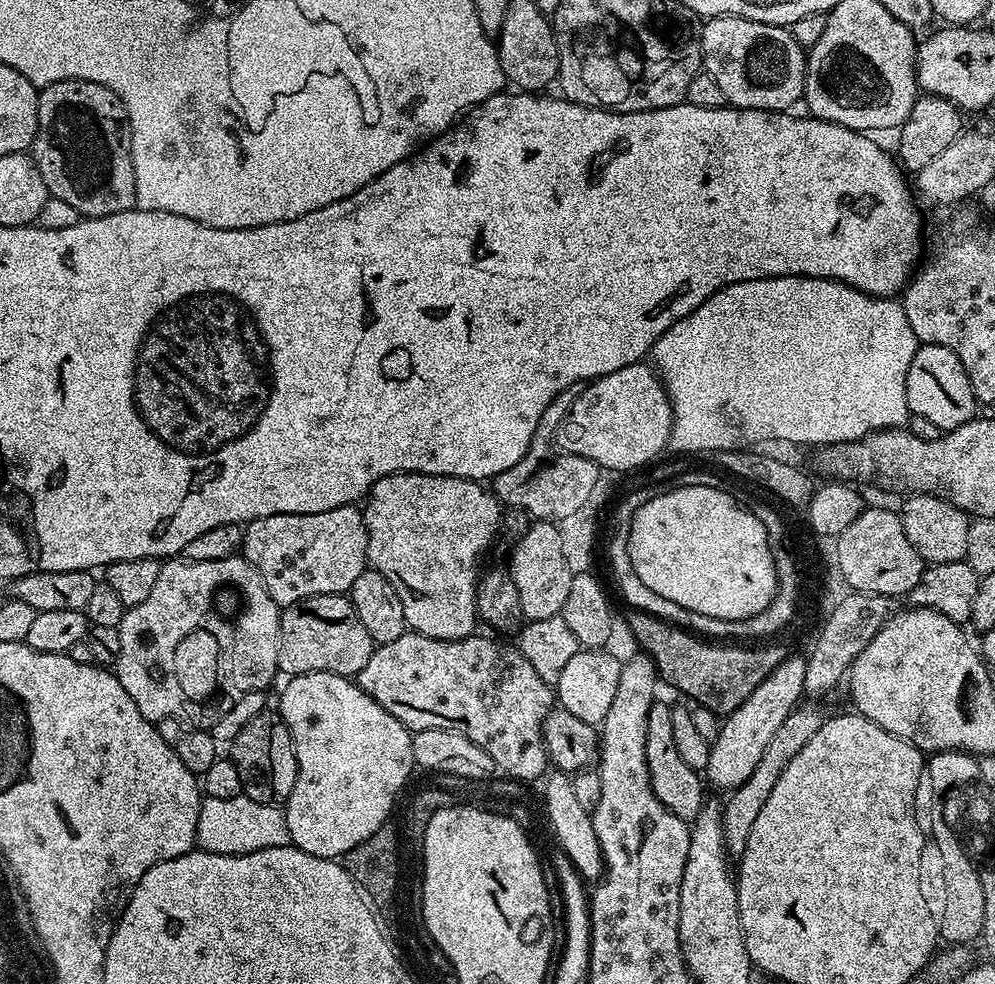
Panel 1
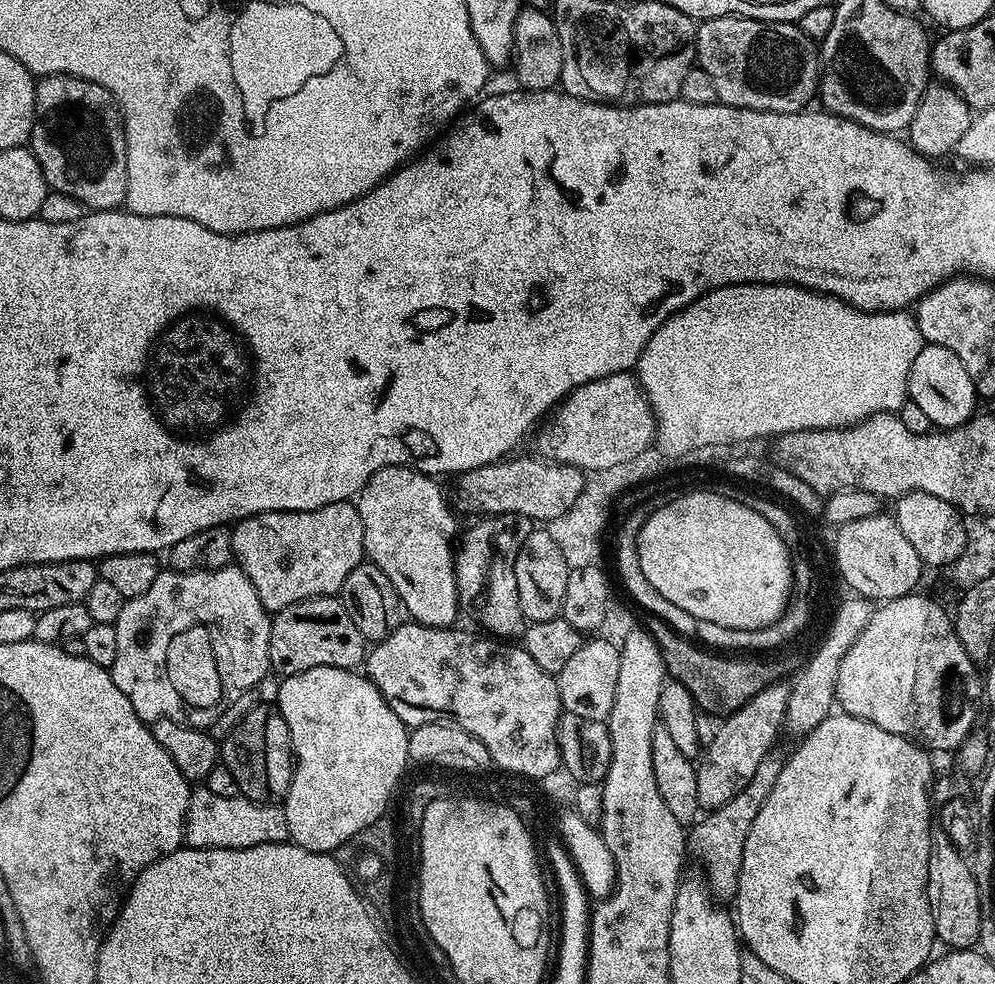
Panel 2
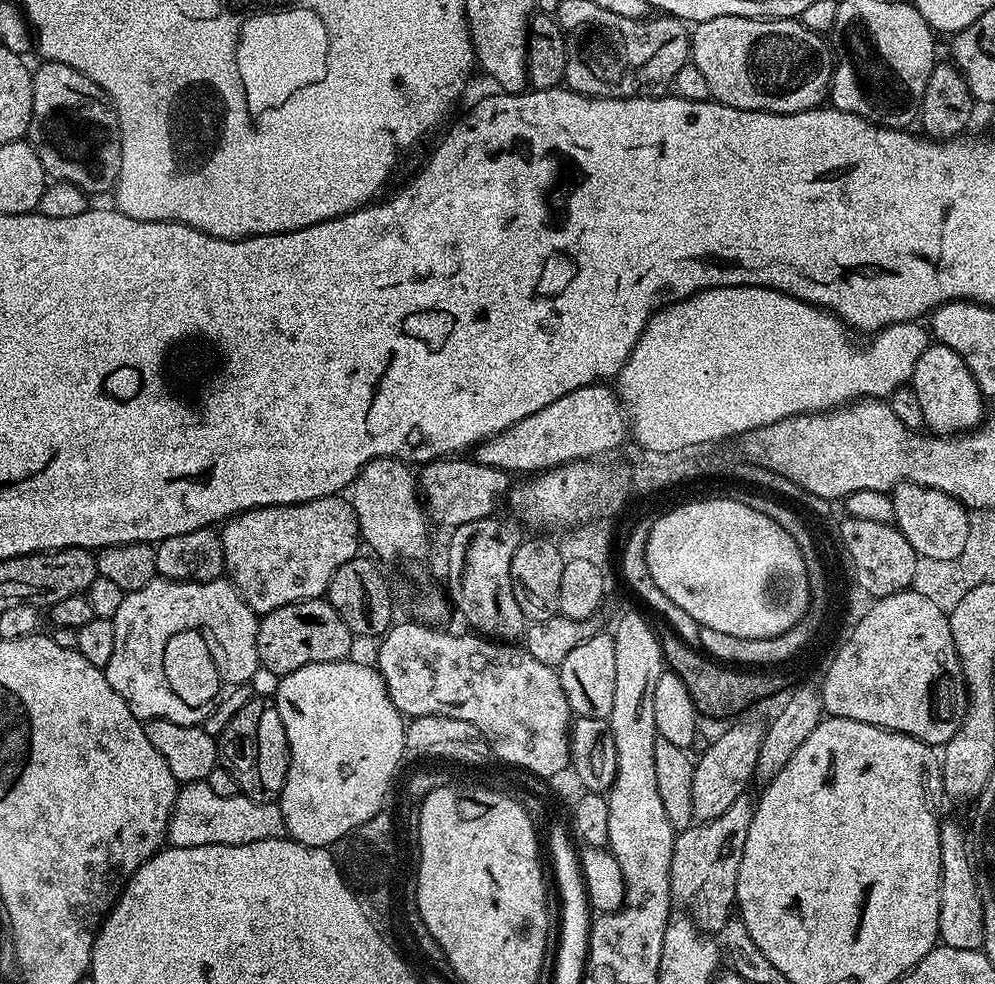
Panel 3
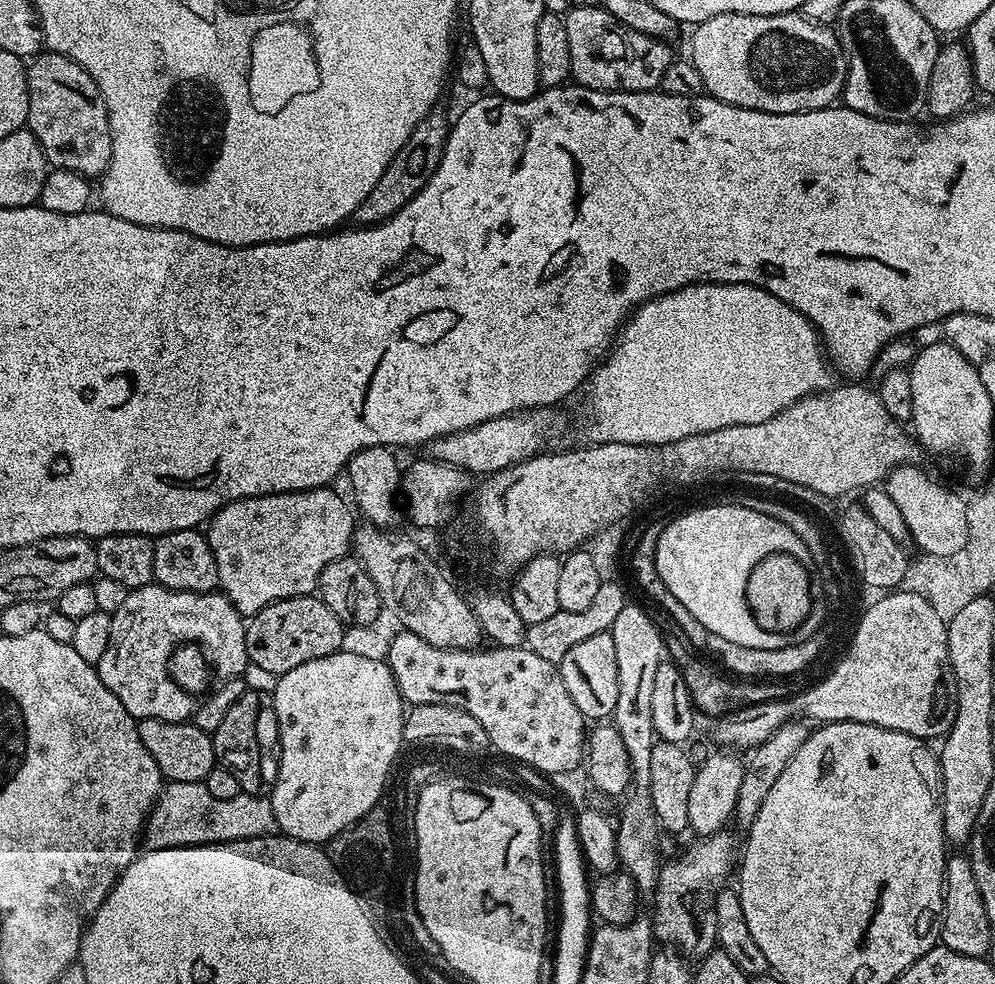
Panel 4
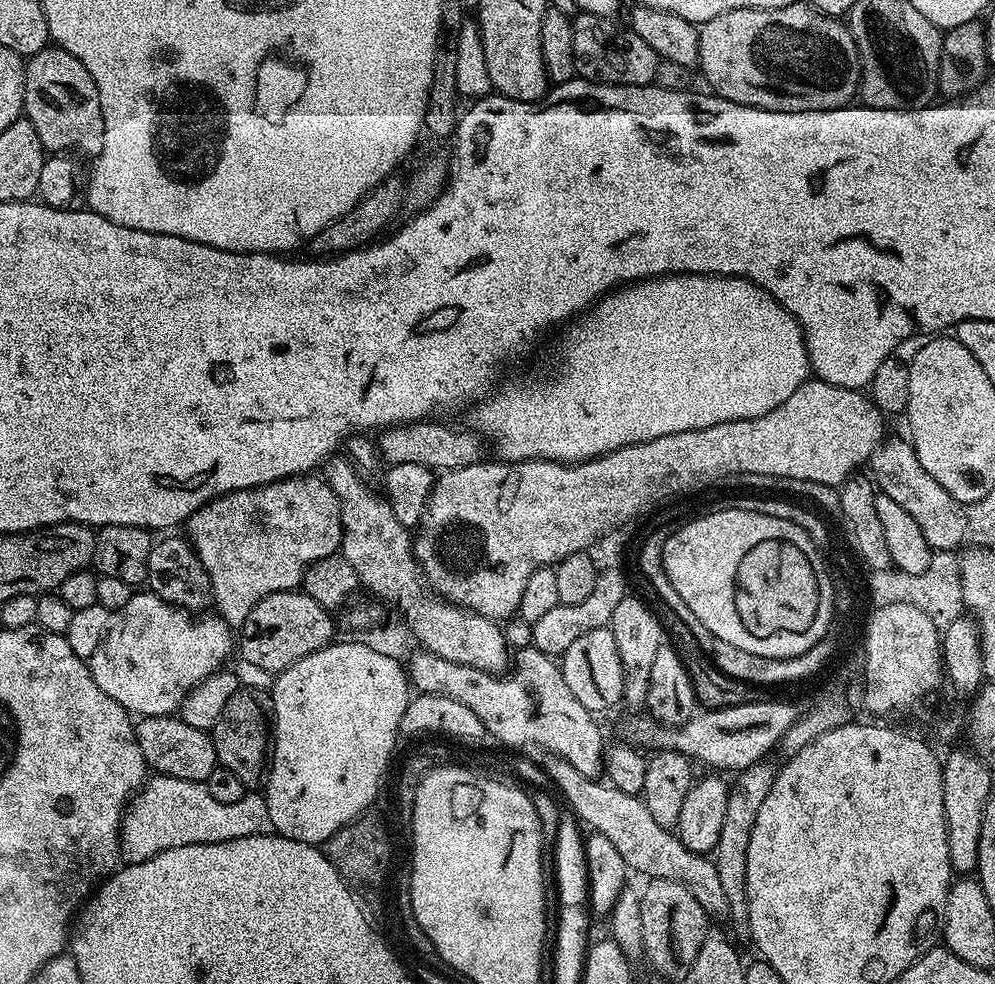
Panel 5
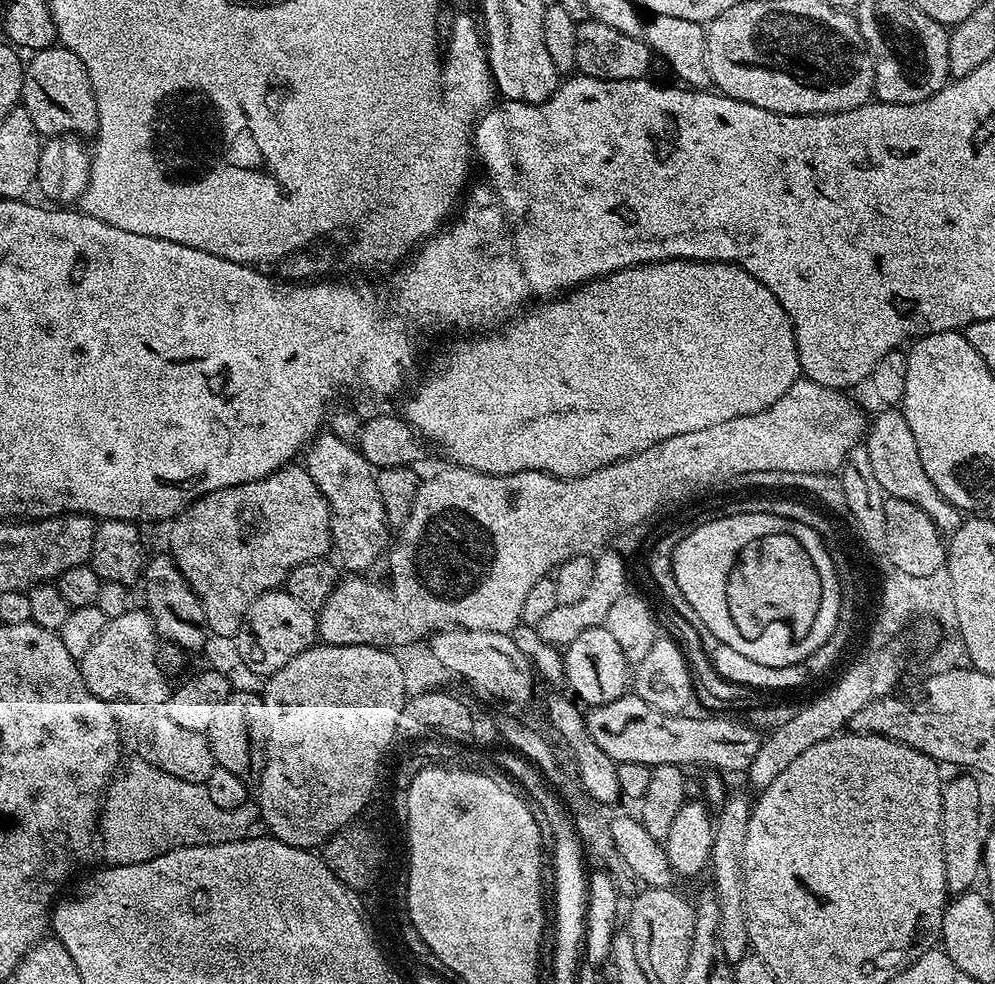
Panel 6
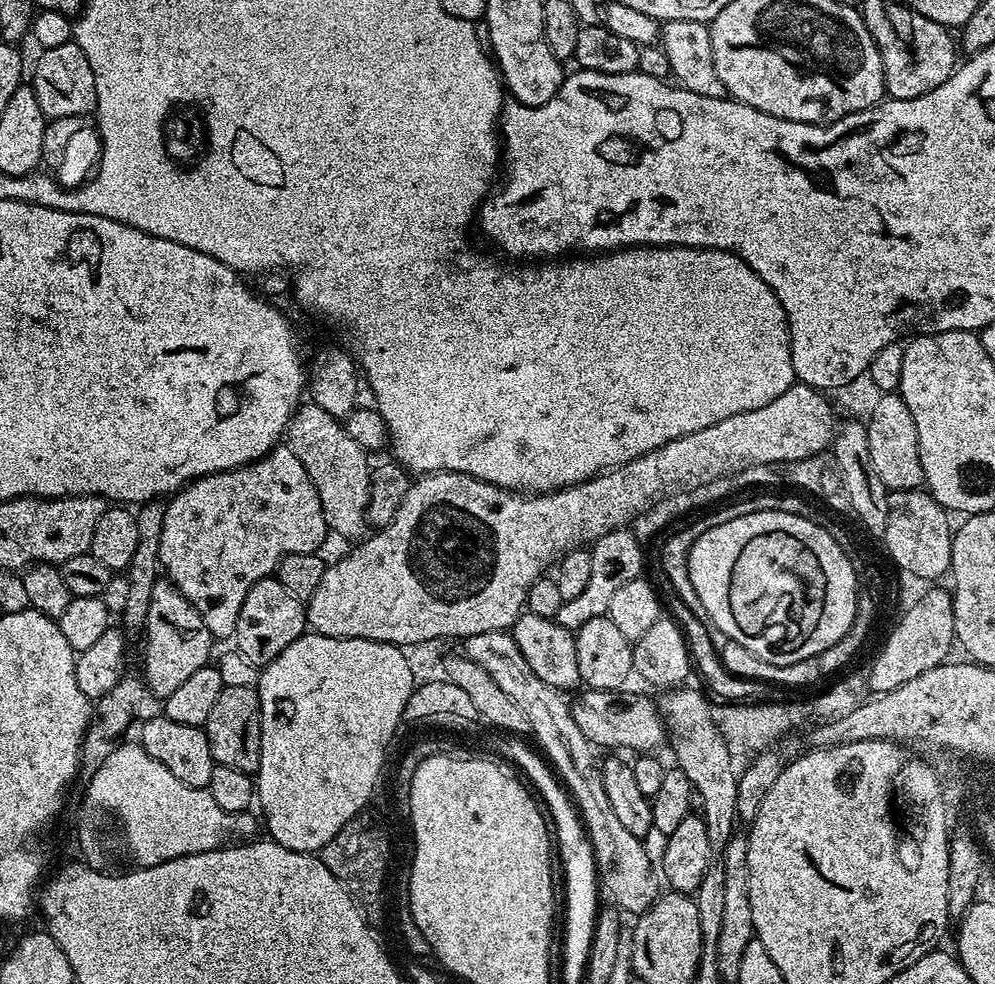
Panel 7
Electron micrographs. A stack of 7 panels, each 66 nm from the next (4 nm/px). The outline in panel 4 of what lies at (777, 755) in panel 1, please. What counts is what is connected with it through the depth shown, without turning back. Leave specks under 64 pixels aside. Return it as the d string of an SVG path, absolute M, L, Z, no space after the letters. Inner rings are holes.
M723 830L693 839L693 844L677 860L672 860L669 864L667 861L661 867L656 879L654 895L651 897L651 899L653 898L652 913L650 913L652 931L655 939L659 943L660 940L664 943L661 945L675 946L685 957L692 956L695 952L707 953L710 946L717 943L718 933L712 880L716 880L720 876L720 872L716 868L728 868L731 864L733 867L732 851L735 848L737 851L738 840L736 844L735 838L729 832Z

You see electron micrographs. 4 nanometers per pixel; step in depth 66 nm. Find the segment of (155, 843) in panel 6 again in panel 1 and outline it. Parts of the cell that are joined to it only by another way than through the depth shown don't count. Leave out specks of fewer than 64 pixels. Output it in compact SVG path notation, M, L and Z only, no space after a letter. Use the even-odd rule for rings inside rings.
M243 794L234 798L204 796L198 810L196 842L199 851L245 856L263 848L286 846L290 843L290 830L286 826L286 814L279 803L254 802Z

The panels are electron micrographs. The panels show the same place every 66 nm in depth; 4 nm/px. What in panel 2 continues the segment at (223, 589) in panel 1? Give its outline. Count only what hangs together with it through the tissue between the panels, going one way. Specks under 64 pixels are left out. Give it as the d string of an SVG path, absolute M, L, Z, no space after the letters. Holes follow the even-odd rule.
M235 563L194 572L161 570L146 594L124 601L122 614L118 614L115 623L118 654L110 671L114 686L130 698L130 706L134 706L138 718L151 722L158 718L174 720L183 717L186 708L168 684L164 670L168 641L182 628L198 627L197 620L208 620L212 612L240 612L240 630L244 630L244 638L248 638L248 630L256 630L258 624L264 624L262 620L270 615L262 606L262 598L258 598L258 590L254 590L250 578Z

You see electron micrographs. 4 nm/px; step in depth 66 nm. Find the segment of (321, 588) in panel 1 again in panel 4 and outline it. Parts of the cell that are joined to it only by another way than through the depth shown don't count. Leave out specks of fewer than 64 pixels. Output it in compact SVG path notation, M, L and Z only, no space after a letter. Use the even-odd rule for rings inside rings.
M325 486L301 492L232 500L225 508L218 509L212 517L207 525L206 535L210 550L214 554L214 562L218 566L220 588L242 617L254 617L258 610L276 600L313 595L320 583L322 570L326 570L330 562L349 555L358 520L352 517L353 505L347 499L344 501L334 489L335 487Z

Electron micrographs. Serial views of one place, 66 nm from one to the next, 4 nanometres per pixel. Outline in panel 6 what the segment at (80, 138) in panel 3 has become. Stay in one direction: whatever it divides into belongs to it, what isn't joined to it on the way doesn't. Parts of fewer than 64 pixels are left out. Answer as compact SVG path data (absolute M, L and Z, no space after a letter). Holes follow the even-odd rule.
M63 46L33 51L24 70L22 107L34 118L34 126L44 138L64 138L67 132L91 137L99 129L98 102L90 74L78 54Z

